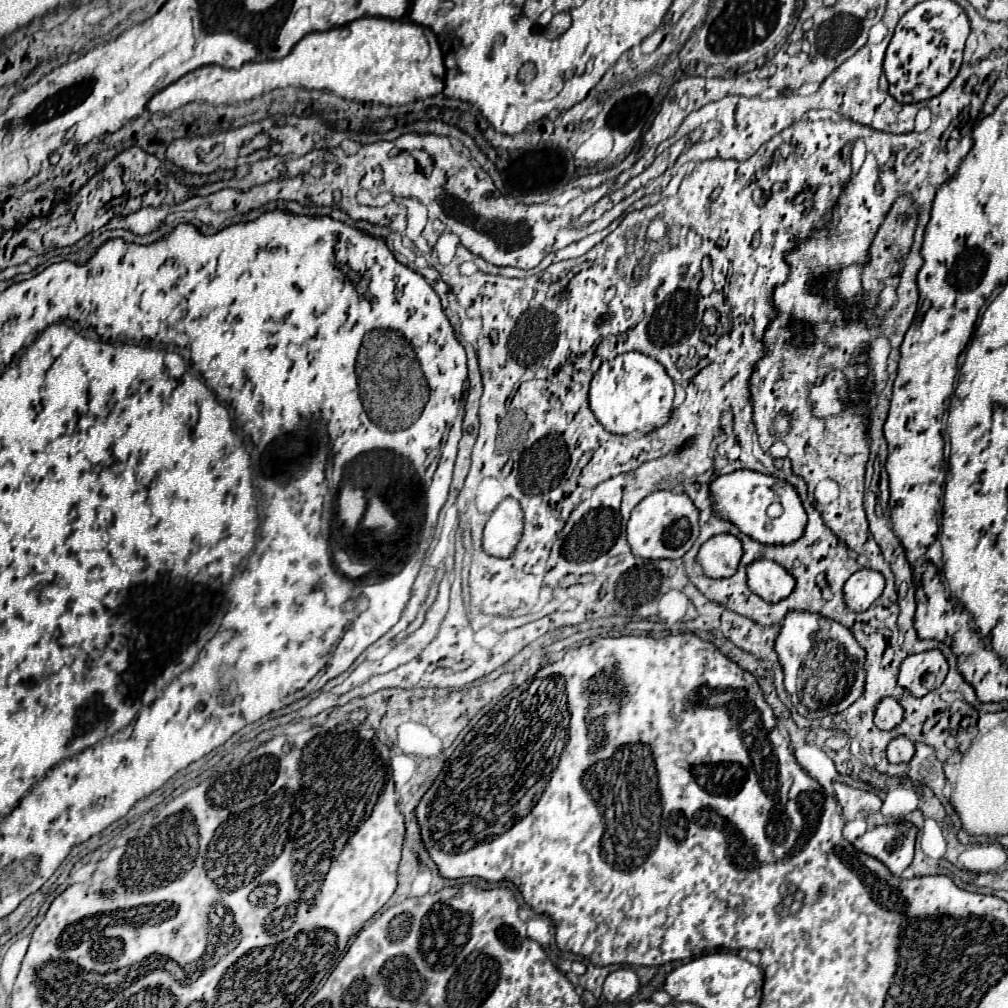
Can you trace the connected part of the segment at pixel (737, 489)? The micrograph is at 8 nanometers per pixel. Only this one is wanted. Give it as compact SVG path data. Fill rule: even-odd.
M736 470L726 476L718 476L710 484L710 490L714 494L714 512L720 518L730 520L740 528L740 532L762 544L794 544L804 534L808 514L802 506L802 500L794 486L786 484L776 476L760 474L754 470ZM770 504L782 504L784 512L778 518L770 518L768 516Z

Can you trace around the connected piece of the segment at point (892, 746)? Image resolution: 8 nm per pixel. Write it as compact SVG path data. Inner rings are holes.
M900 736L900 738L894 738L890 744L888 744L888 762L892 764L900 764L900 762L910 762L914 752L916 752L916 746L910 738L906 736Z

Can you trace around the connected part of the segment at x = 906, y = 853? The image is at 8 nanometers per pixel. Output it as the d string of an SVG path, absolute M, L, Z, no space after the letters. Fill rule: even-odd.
M910 822L884 824L854 840L854 848L880 860L894 876L900 876L914 858L916 828Z

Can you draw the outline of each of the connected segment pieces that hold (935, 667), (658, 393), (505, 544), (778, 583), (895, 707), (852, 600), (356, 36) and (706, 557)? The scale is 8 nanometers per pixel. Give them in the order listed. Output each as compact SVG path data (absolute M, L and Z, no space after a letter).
M928 650L928 652L908 656L900 666L898 684L906 688L912 696L926 696L930 690L924 688L922 680L928 674L936 674L934 688L938 688L944 682L948 674L948 662L940 650Z
M626 352L604 362L590 384L590 408L598 422L612 434L648 434L668 422L674 402L674 380L666 368L642 352Z
M506 498L484 528L484 550L496 556L510 554L522 532L522 516L520 504L514 498Z
M756 560L748 566L748 586L766 602L776 604L792 594L796 580L780 564L772 560Z
M884 698L878 708L876 708L876 716L874 716L874 724L880 730L892 730L896 724L900 724L904 720L904 708L900 706L898 700L894 698Z
M858 570L844 584L844 600L852 612L864 612L882 594L884 576L876 570Z
M366 16L354 20L346 28L312 32L304 36L282 60L266 60L262 64L246 62L238 70L222 68L216 64L196 68L182 76L178 82L158 92L146 108L150 112L170 114L192 100L208 104L248 102L266 90L284 88L290 84L330 90L348 100L400 106L442 92L444 76L446 68L442 60L442 50L430 30L408 20Z
M718 534L702 544L698 552L698 564L708 578L728 578L736 574L742 556L744 548L736 536Z

